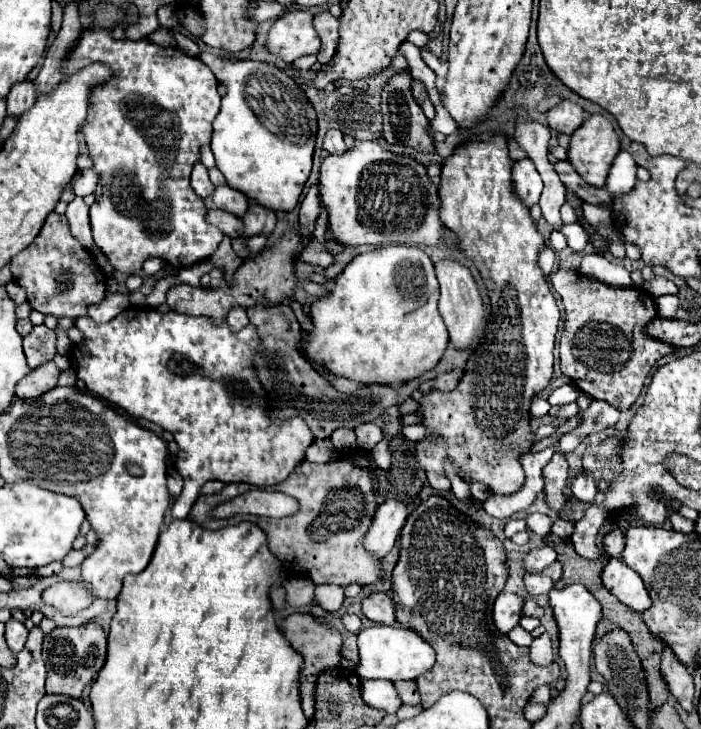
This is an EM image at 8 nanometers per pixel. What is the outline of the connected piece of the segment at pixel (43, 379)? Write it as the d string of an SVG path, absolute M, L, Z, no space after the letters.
M46 361L42 367L32 369L30 375L26 375L26 379L22 379L18 383L16 397L20 397L20 399L38 397L38 395L54 389L58 385L58 377L60 377L60 369L56 367L56 363Z

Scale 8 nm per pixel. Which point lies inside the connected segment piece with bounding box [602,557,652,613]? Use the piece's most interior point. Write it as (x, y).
(625, 583)

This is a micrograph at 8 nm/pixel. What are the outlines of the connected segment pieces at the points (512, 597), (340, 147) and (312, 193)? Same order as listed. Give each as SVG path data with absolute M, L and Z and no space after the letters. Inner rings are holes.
M500 593L494 603L494 623L502 633L514 629L522 615L524 599L516 593Z
M338 129L326 131L326 135L324 135L324 149L328 153L344 153L346 145L342 141L342 131L338 131Z
M316 183L310 187L308 195L300 203L300 225L302 225L304 235L314 231L314 223L316 223L318 213L320 213L320 201L318 201L318 183Z

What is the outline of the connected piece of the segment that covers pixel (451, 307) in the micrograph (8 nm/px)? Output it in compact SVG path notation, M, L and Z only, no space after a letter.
M442 259L436 263L436 277L440 283L440 313L442 319L450 331L450 341L456 349L468 349L476 347L480 343L480 337L484 335L488 327L488 315L486 305L482 301L478 283L474 281L470 269L454 259Z

